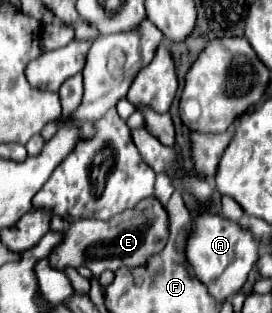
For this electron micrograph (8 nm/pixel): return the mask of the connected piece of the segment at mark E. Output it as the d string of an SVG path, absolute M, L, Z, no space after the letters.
M156 196L146 198L138 206L124 210L120 216L110 220L72 220L70 228L64 232L64 240L60 246L52 250L48 256L50 266L56 270L64 270L66 266L86 266L94 272L94 276L100 276L104 270L116 272L122 266L142 266L148 256L160 252L168 240L170 234L170 220L168 212L162 206L162 202Z

